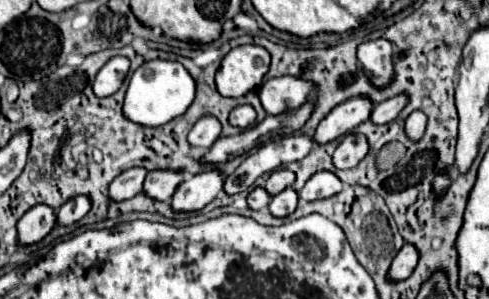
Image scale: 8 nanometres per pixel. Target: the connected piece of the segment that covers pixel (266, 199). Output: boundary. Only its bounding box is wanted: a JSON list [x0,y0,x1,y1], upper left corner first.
[247,186,271,210]

